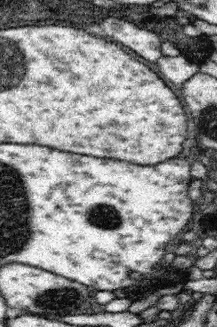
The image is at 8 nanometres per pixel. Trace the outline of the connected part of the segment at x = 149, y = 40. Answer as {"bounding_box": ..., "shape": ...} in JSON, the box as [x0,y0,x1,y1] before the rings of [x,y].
{"bounding_box":[101,17,163,63],"shape":[[[107,17],[101,21],[101,29],[105,37],[109,37],[115,43],[121,43],[131,49],[131,51],[141,55],[143,59],[156,63],[163,57],[162,39],[152,30],[143,29],[138,23],[124,21]]]}

